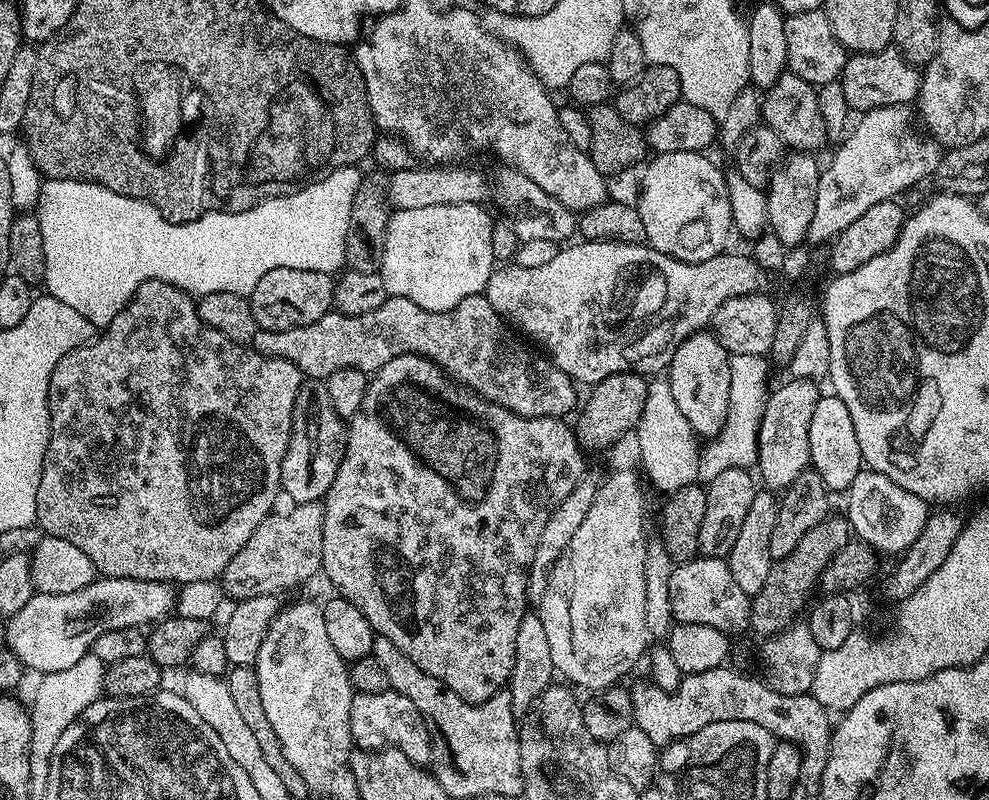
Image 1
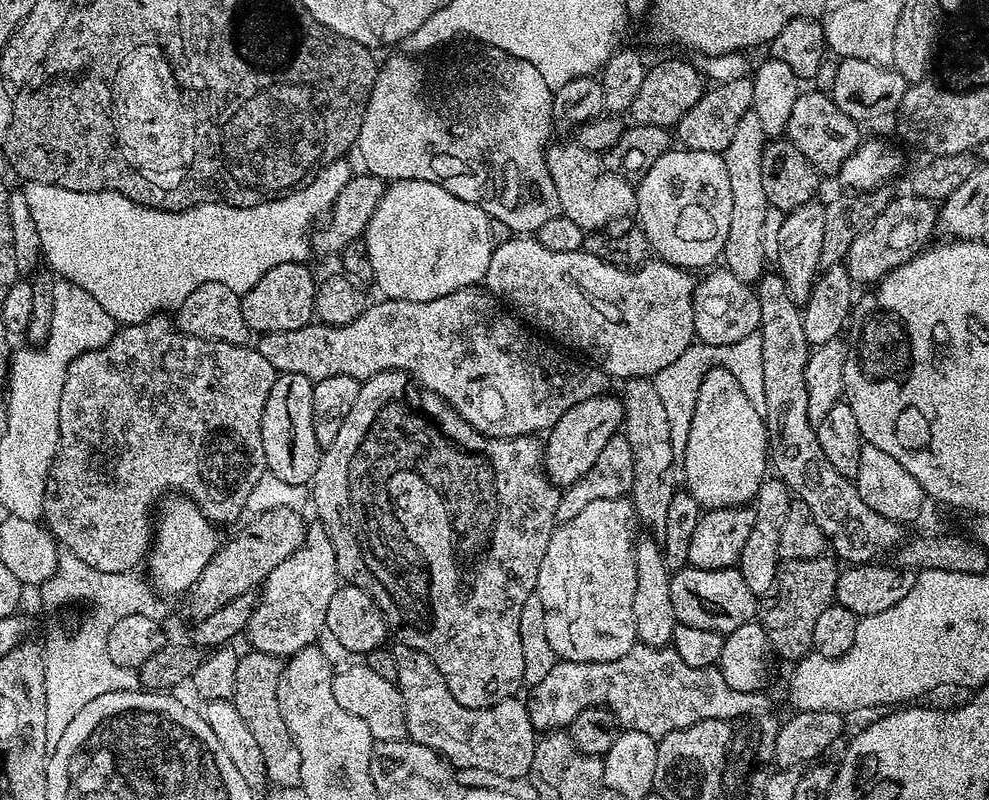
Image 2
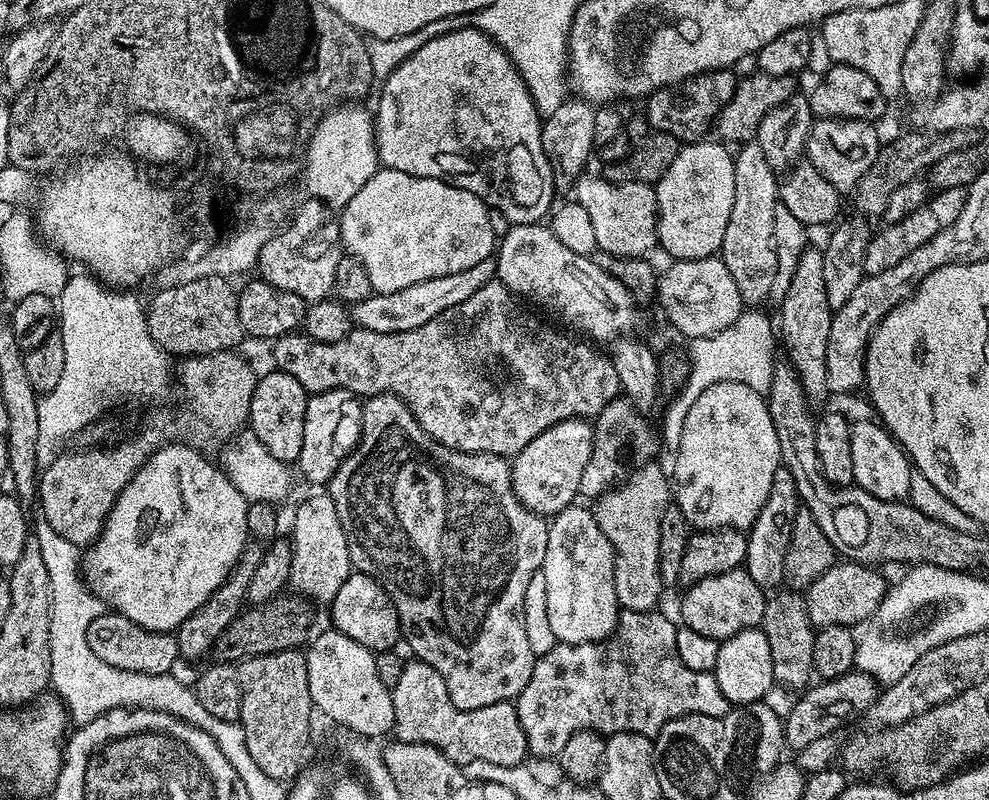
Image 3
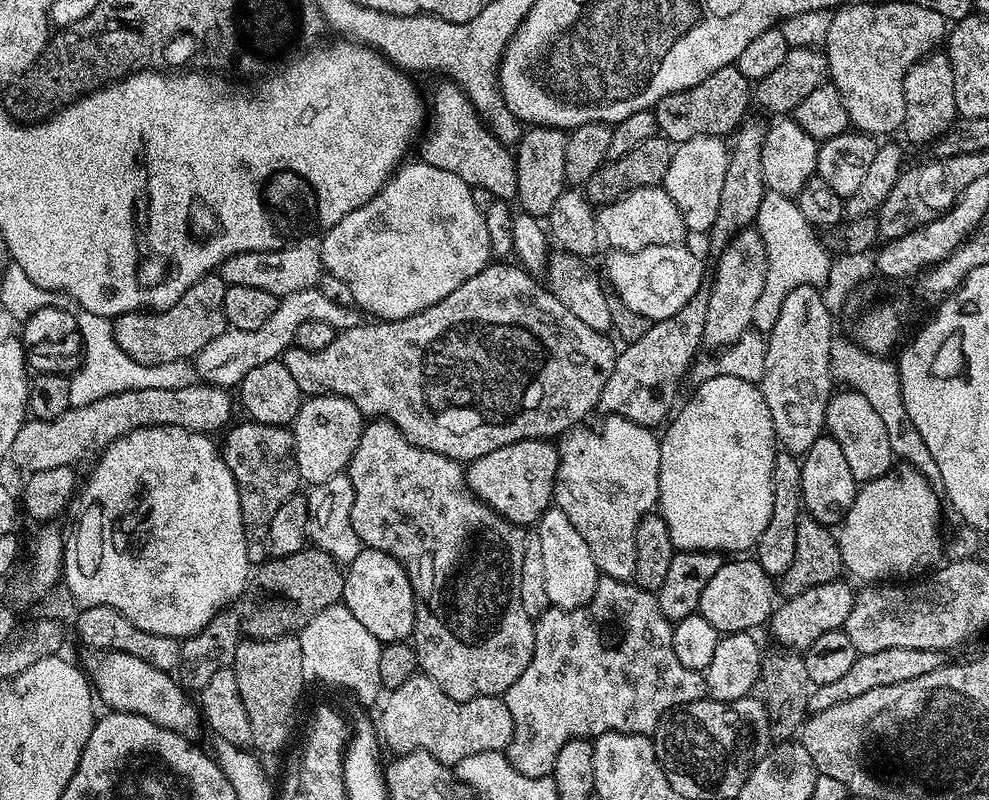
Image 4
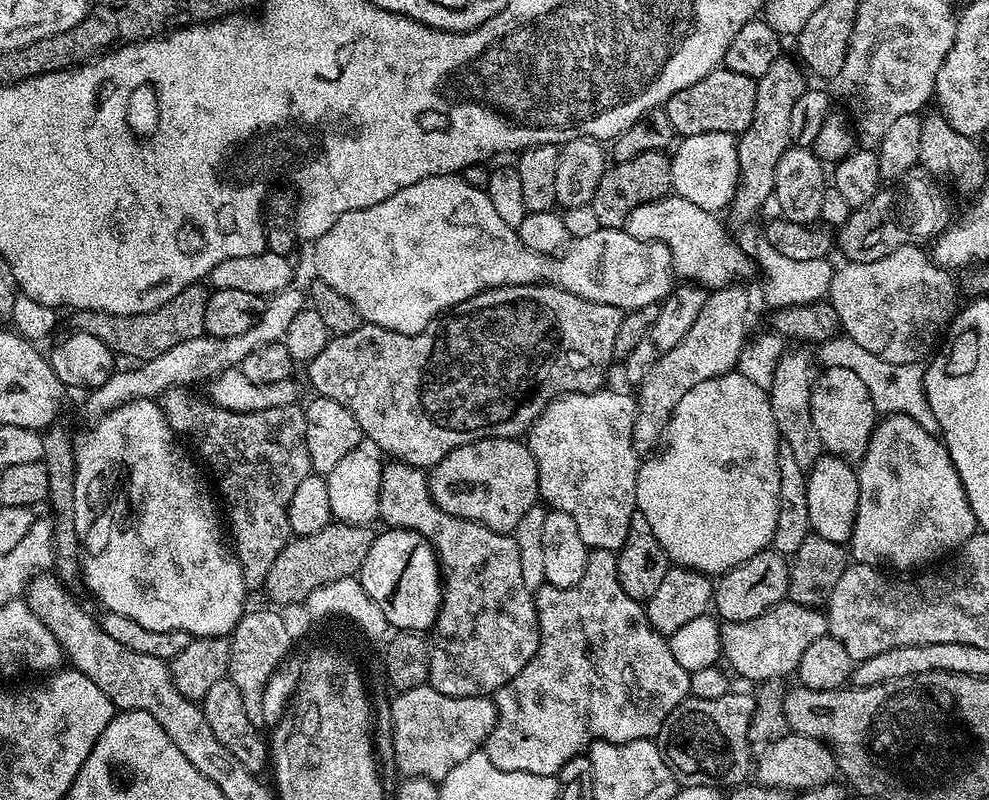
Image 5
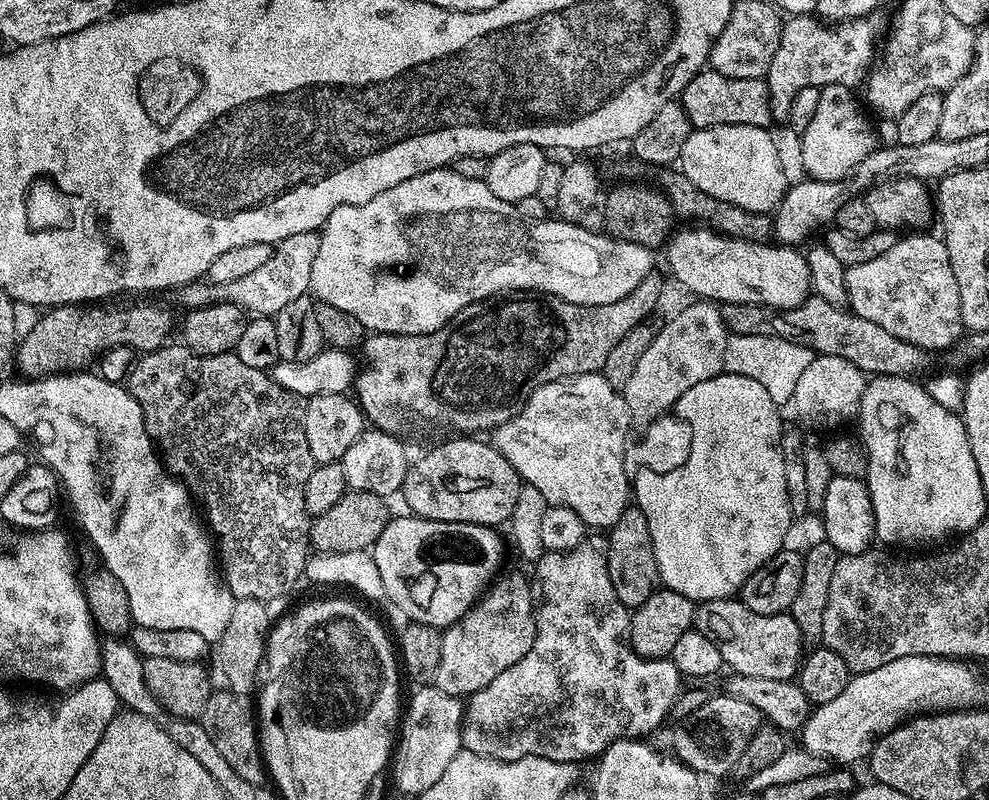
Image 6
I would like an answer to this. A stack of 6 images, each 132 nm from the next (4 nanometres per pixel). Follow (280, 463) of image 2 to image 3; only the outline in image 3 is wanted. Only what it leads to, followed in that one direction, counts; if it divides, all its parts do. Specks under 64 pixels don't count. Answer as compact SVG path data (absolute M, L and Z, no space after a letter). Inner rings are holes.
M271 370L259 377L256 382L256 389L250 402L248 411L248 424L250 431L270 450L274 458L285 465L291 465L299 461L302 450L302 426L306 418L306 406L308 405L309 393L290 374L279 370Z

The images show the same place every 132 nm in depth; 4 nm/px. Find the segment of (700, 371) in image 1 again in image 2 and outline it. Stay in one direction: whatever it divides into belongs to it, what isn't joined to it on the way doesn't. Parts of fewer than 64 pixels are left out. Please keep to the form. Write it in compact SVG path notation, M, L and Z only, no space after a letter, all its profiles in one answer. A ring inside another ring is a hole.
M712 368L704 376L704 380L700 384L700 393L697 396L697 402L694 406L693 421L690 422L689 438L686 446L682 451L682 484L683 487L691 494L696 501L700 503L701 509L707 510L709 508L738 508L741 506L748 506L753 503L758 494L758 490L762 486L762 482L769 475L770 472L770 455L768 447L768 432L765 428L765 419L762 415L761 409L754 406L749 398L746 398L746 393L742 390L742 386L738 386L738 382L734 382L734 376L730 374L729 370L724 368Z

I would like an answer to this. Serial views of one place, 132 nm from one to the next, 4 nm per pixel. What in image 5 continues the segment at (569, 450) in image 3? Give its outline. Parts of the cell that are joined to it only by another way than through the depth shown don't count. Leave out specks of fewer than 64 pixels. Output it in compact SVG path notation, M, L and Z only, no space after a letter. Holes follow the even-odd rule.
M491 436L458 446L427 477L432 500L446 514L473 520L495 532L515 533L526 510L537 507L540 494L534 454L520 438Z

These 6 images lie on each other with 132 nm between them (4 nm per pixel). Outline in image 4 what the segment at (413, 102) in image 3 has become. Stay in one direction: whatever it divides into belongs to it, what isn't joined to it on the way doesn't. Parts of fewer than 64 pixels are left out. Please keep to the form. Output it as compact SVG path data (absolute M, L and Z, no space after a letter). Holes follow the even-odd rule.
M448 78L441 80L441 84L432 92L432 100L430 96L430 115L426 120L426 131L419 141L419 159L430 166L438 166L438 170L458 174L458 178L471 187L490 190L494 197L511 201L520 187L513 149L490 134L476 113L476 105L459 84Z

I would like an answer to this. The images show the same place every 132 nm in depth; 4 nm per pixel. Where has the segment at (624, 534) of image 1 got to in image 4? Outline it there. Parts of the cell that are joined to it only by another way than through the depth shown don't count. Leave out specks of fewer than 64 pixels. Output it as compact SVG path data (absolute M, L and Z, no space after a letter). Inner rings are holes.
M549 507L541 514L535 525L534 534L542 542L542 562L546 573L546 598L554 608L583 608L594 598L594 590L598 586L601 573L596 569L594 554L590 554L590 546L586 546L586 538L570 526L570 518L562 514L558 507Z

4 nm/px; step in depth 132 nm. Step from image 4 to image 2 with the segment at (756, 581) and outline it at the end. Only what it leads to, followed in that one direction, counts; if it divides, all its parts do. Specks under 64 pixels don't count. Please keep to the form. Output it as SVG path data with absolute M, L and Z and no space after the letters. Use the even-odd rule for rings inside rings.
M689 566L671 573L670 602L674 602L674 614L679 623L721 634L753 623L758 616L758 598L750 586L746 586L746 578L742 578L739 567L702 570Z

